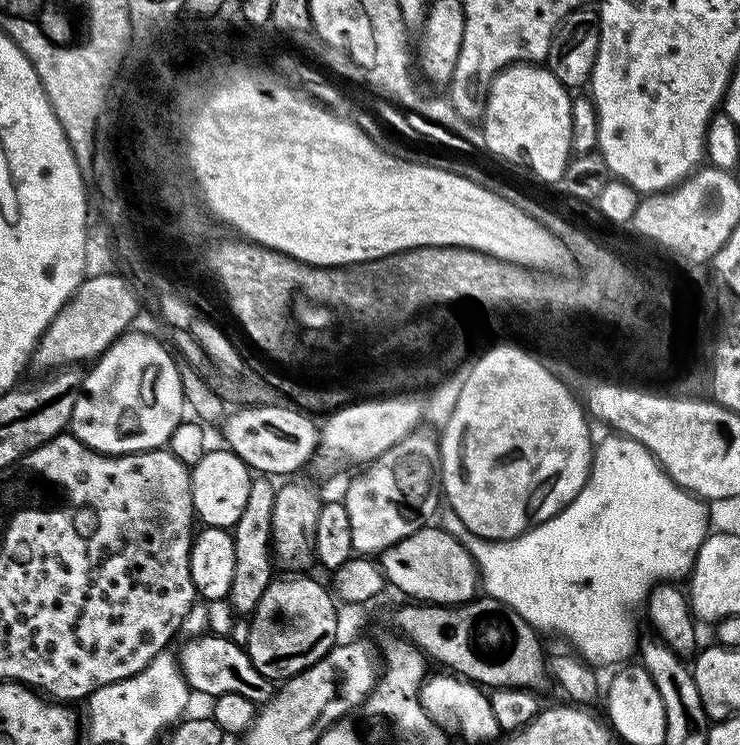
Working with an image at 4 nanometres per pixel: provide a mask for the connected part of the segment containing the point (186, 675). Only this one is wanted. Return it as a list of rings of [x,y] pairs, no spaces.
[[[193,635],[185,642],[184,649],[178,652],[180,674],[185,685],[193,693],[201,692],[202,695],[208,696],[207,698],[215,698],[222,694],[242,694],[242,698],[250,698],[253,702],[267,700],[270,695],[269,681],[261,679],[247,651],[227,635],[208,635]]]

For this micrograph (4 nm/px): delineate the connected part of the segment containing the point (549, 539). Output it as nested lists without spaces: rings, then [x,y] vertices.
[[[608,434],[608,437],[601,444],[599,441],[595,445],[592,470],[588,474],[588,481],[585,482],[584,489],[554,518],[550,518],[534,528],[529,528],[521,536],[515,536],[512,540],[485,540],[483,536],[466,529],[464,532],[460,532],[458,542],[471,554],[479,572],[479,583],[489,597],[504,603],[508,607],[512,607],[526,622],[532,624],[533,628],[541,633],[557,632],[558,635],[565,636],[589,660],[585,660],[589,665],[616,664],[615,666],[620,666],[627,661],[624,659],[631,652],[633,655],[638,648],[638,638],[637,635],[634,636],[634,622],[631,618],[632,607],[638,603],[641,605],[656,585],[665,582],[680,582],[680,579],[683,581],[691,572],[695,556],[709,533],[709,509],[703,499],[692,495],[691,492],[684,488],[680,488],[661,468],[659,461],[638,441],[634,441],[626,435]]]

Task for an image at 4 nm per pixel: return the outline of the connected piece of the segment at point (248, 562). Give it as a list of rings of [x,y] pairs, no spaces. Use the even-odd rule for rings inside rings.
[[[268,478],[253,479],[250,486],[250,498],[246,498],[246,507],[242,510],[242,518],[238,518],[236,527],[231,529],[234,542],[234,582],[230,582],[227,603],[232,603],[236,614],[250,614],[258,606],[262,594],[266,594],[266,586],[274,579],[274,561],[270,551],[272,547],[272,515],[274,514],[274,498],[277,485]]]

